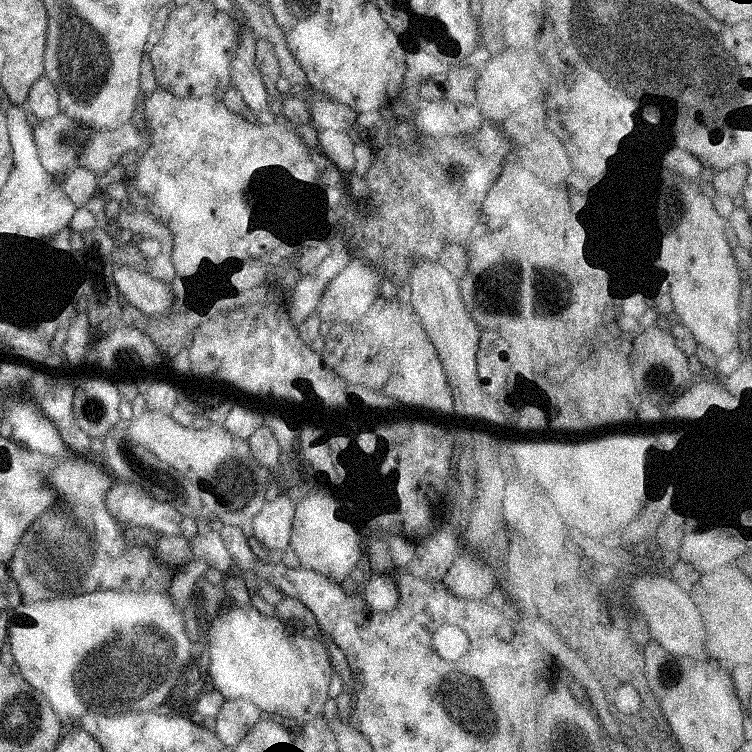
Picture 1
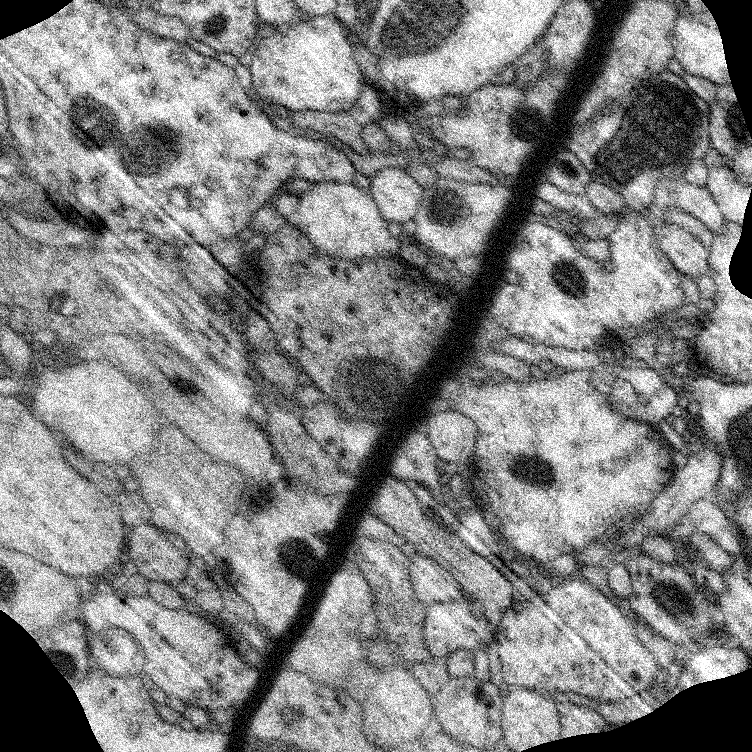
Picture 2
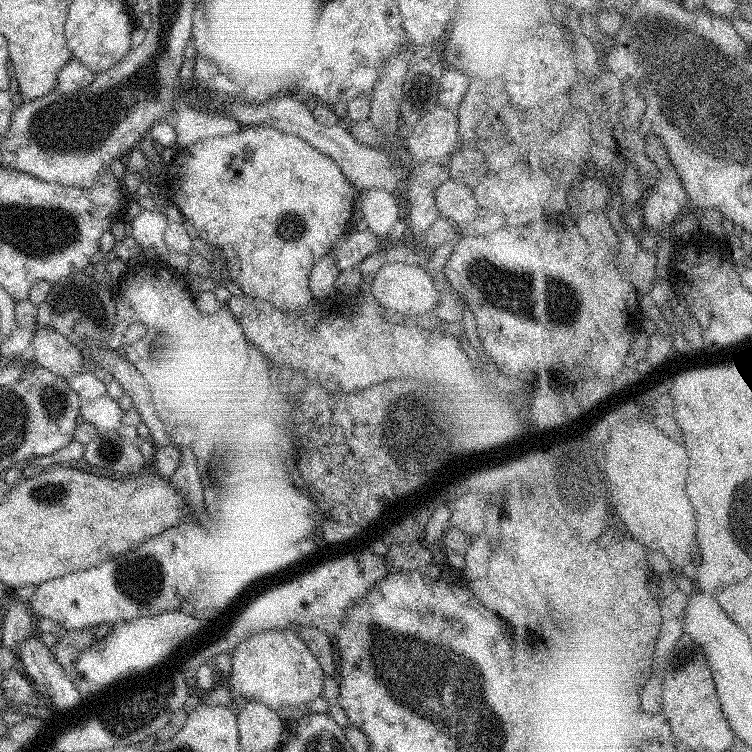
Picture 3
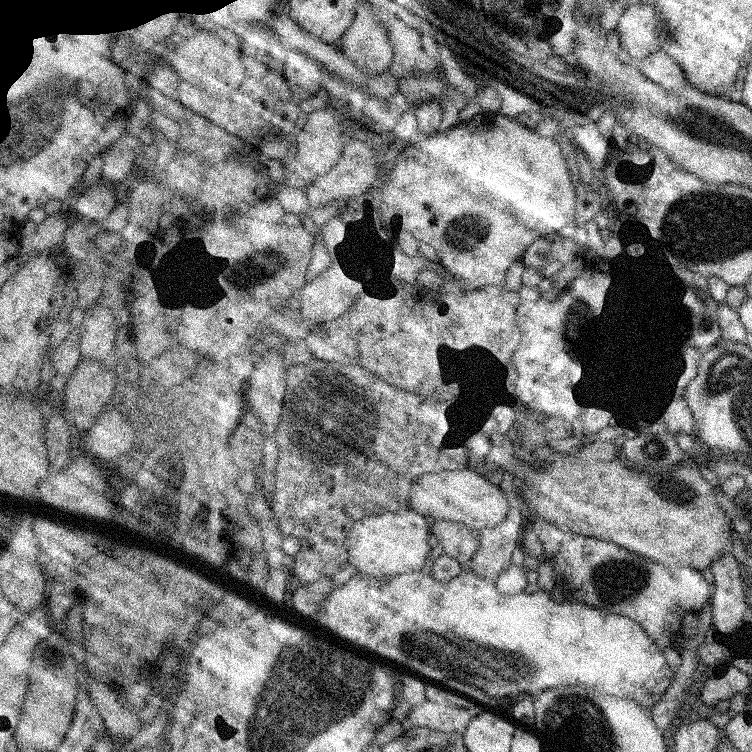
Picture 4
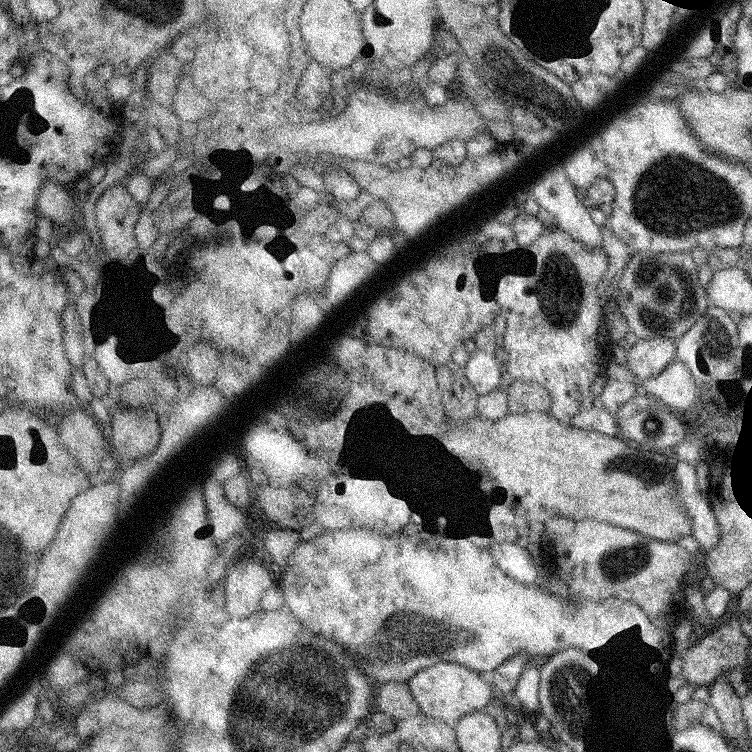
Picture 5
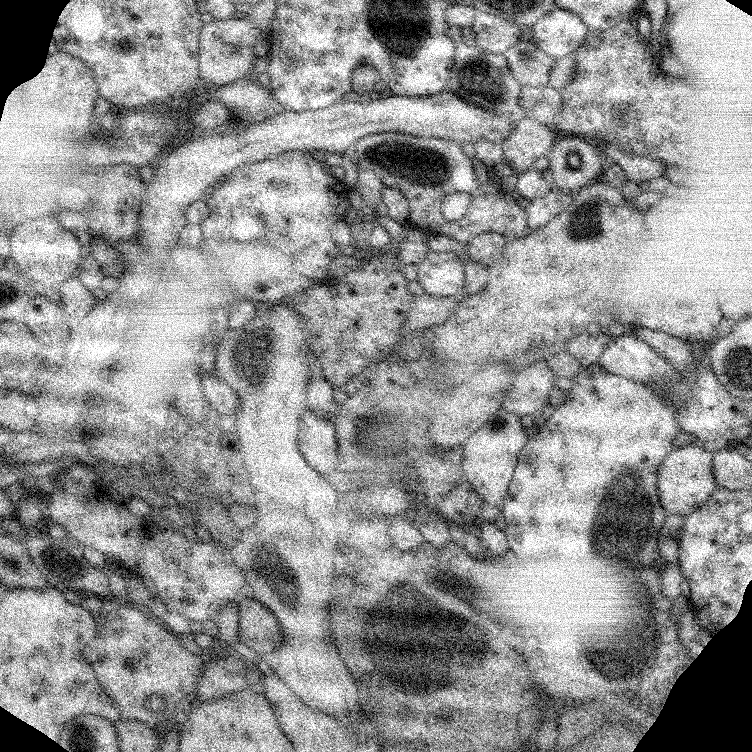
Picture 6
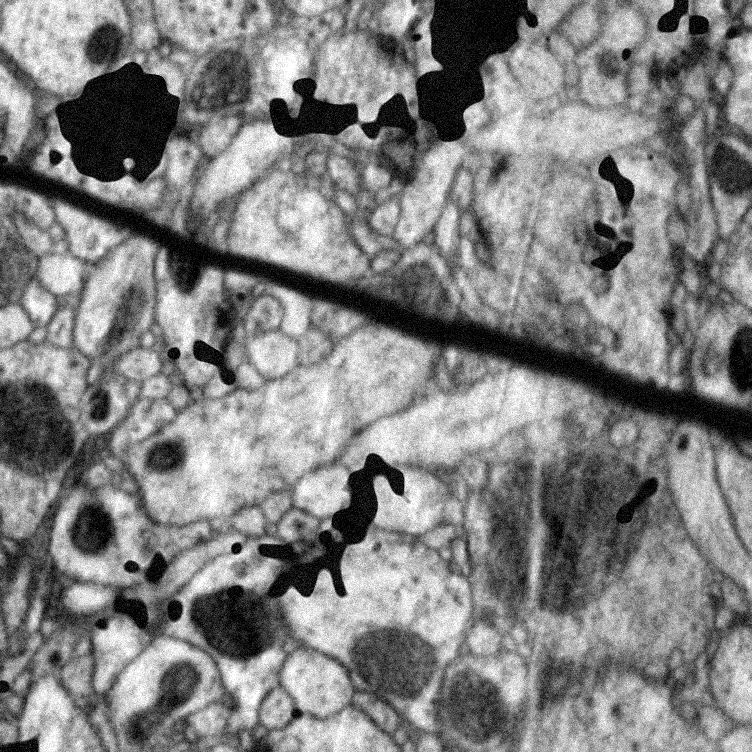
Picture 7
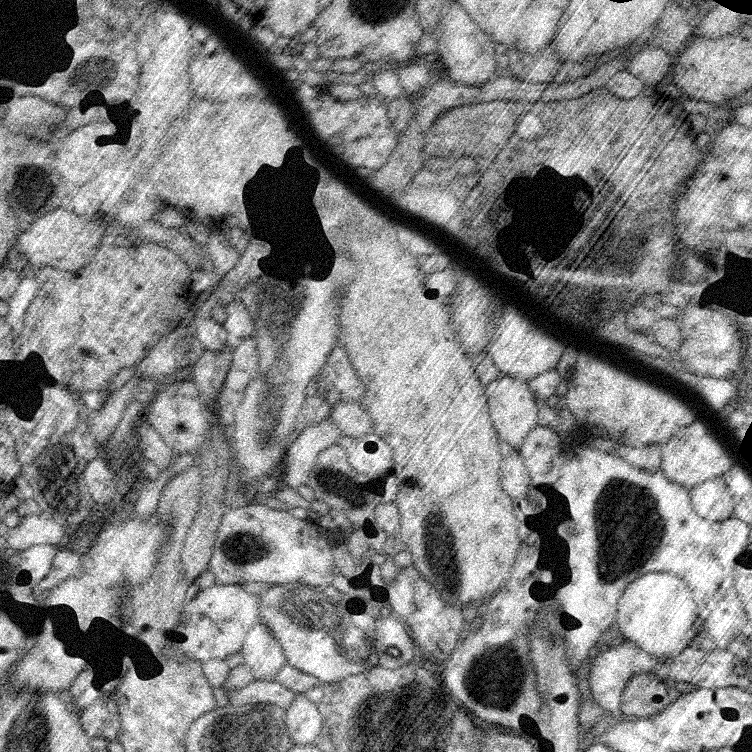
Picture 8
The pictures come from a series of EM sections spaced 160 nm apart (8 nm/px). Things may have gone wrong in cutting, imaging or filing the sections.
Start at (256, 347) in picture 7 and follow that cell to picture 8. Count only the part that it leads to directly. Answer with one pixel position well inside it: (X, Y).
(370, 458)

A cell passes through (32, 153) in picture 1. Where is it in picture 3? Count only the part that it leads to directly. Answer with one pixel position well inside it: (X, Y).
(8, 230)

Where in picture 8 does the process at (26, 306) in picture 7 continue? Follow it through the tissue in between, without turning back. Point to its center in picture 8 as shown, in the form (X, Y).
(265, 694)

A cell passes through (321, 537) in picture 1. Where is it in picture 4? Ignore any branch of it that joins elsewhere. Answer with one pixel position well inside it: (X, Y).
(387, 545)

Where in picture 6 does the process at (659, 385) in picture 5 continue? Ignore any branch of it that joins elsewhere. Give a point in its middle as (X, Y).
(544, 102)

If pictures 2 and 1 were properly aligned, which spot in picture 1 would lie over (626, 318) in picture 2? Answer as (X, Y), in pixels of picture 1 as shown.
(120, 303)

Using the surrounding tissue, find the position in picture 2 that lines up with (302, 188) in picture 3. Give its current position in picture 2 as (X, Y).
(530, 497)

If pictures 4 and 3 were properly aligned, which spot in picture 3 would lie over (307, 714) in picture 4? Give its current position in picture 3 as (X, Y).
(444, 719)

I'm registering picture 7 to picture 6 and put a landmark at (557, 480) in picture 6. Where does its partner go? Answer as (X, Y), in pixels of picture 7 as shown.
(374, 572)

